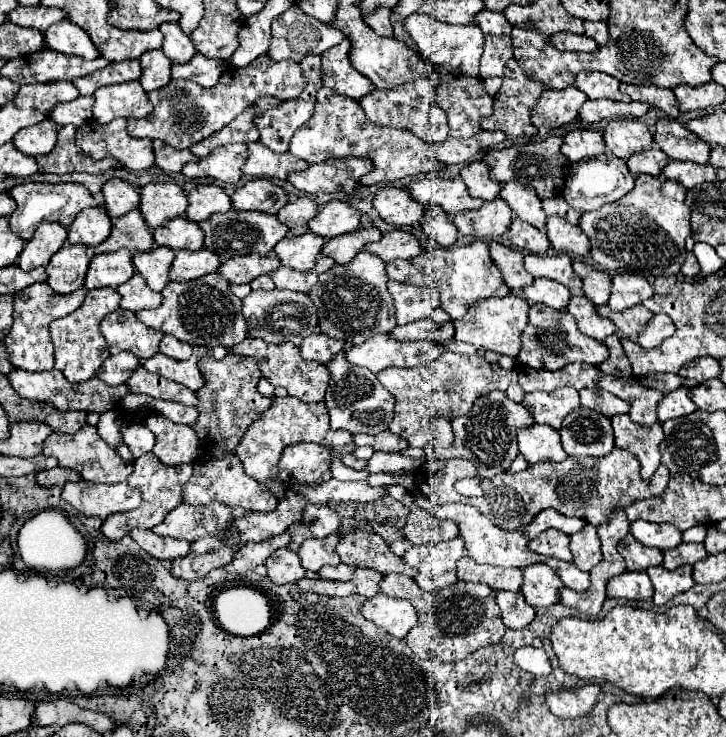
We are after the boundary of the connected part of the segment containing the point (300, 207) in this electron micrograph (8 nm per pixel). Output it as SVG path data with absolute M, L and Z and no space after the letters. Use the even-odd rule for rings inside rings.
M302 197L284 205L276 217L290 229L292 235L304 235L308 233L308 221L316 213L318 213L318 205L312 199Z

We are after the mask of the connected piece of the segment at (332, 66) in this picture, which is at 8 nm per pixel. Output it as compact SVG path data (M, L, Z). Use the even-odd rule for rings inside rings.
M344 39L340 45L320 55L322 57L322 83L324 87L330 87L340 95L362 99L364 95L372 93L376 87L368 77L360 75L350 65L348 53L350 53L350 41Z

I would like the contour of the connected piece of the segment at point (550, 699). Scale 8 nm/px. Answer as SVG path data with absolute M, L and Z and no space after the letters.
M584 685L574 689L550 691L546 693L546 705L554 715L562 719L576 719L588 715L596 707L600 693L602 693L600 685Z

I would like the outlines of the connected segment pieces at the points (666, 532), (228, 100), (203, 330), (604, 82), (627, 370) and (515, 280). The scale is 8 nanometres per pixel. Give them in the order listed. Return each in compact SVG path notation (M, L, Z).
M642 519L632 521L630 525L630 533L642 541L642 545L650 545L650 547L658 547L658 549L674 549L676 545L682 543L682 533L678 529L674 529L674 525L658 525L658 523L646 523Z
M262 55L258 61L242 69L224 69L218 83L210 89L186 79L172 79L164 89L150 91L148 97L154 111L144 119L128 119L130 137L160 139L176 149L188 149L190 145L206 139L208 135L226 127L234 117L238 117L246 107L250 107L258 97L276 97L288 101L302 93L302 71L296 61L274 63L270 57Z
M220 273L204 275L188 283L170 283L164 291L164 301L158 309L142 309L136 317L162 333L172 333L180 341L204 347L226 347L232 349L248 335L248 325L242 313L242 301L230 291L230 283Z
M582 71L576 77L574 83L580 91L584 91L588 95L588 99L612 99L612 101L632 101L630 97L626 97L626 93L622 93L618 89L620 81L606 75L606 73L598 73L598 71Z
M610 335L606 341L606 347L610 351L610 357L600 365L600 369L606 375L614 375L614 377L632 377L632 367L630 361L626 361L626 355L622 353L622 345L620 345L620 337L618 335Z
M490 241L488 247L490 247L490 255L494 257L494 263L502 271L504 283L512 291L520 291L534 281L534 277L524 269L524 255L522 253L518 253L512 247L506 247L498 241Z

